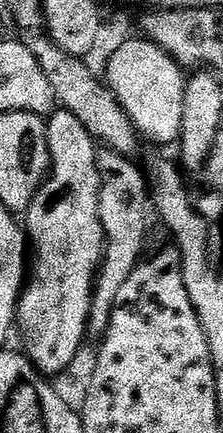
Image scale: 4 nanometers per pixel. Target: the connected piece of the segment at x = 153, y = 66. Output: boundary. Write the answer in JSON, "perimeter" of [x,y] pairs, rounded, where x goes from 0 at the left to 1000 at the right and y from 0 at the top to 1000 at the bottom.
{"perimeter":[[[628,88],[561,99],[502,127],[471,169],[471,192],[543,236],[561,263],[605,284],[637,316],[713,333],[780,335],[812,309],[812,263],[830,245],[839,185],[825,159],[686,95]]]}

